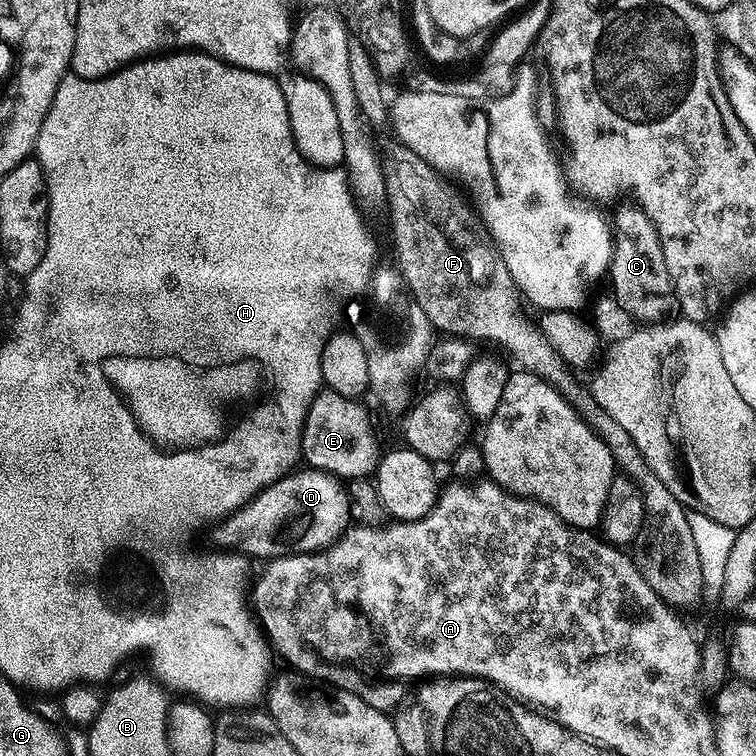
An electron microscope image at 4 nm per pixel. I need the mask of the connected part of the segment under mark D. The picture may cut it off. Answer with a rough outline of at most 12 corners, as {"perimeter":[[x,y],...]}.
{"perimeter":[[293,470],[213,527],[267,562],[320,552],[353,519],[329,472]]}

